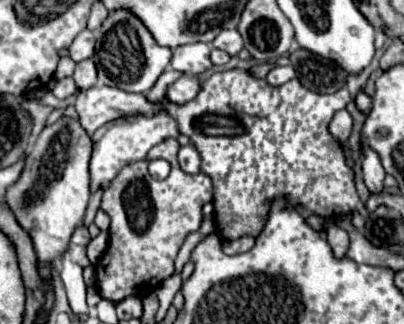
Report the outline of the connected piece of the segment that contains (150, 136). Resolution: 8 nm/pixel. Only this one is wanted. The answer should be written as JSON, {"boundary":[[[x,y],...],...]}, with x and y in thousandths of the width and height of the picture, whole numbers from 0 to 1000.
{"boundary":[[[394,343],[374,361],[364,355],[334,355],[334,361],[295,361],[280,367],[275,380],[260,380],[255,392],[245,392],[230,417],[230,478],[225,478],[225,509],[220,509],[220,540],[225,540],[225,596],[245,590],[245,583],[265,583],[275,552],[285,552],[285,540],[319,503],[334,497],[354,497],[364,491],[364,466],[374,454],[384,454],[389,441],[408,435],[413,423],[438,429],[448,410],[438,398],[433,367],[413,349],[413,343]]]}

